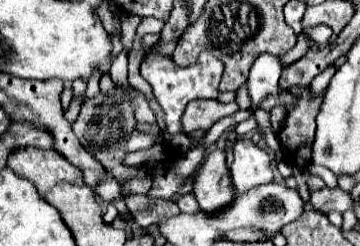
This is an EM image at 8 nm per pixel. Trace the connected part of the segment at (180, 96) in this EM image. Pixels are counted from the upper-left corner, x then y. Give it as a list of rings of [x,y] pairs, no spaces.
[[[153,47],[143,63],[141,63],[141,75],[143,79],[153,87],[153,97],[155,101],[159,103],[161,111],[165,113],[165,129],[169,135],[177,135],[177,133],[183,133],[183,127],[181,127],[181,115],[187,107],[189,101],[193,99],[217,99],[219,95],[219,81],[221,81],[221,75],[223,75],[223,63],[211,55],[209,51],[203,51],[197,61],[189,67],[179,67],[173,57],[167,57],[167,55],[161,55],[157,53],[157,49]]]

